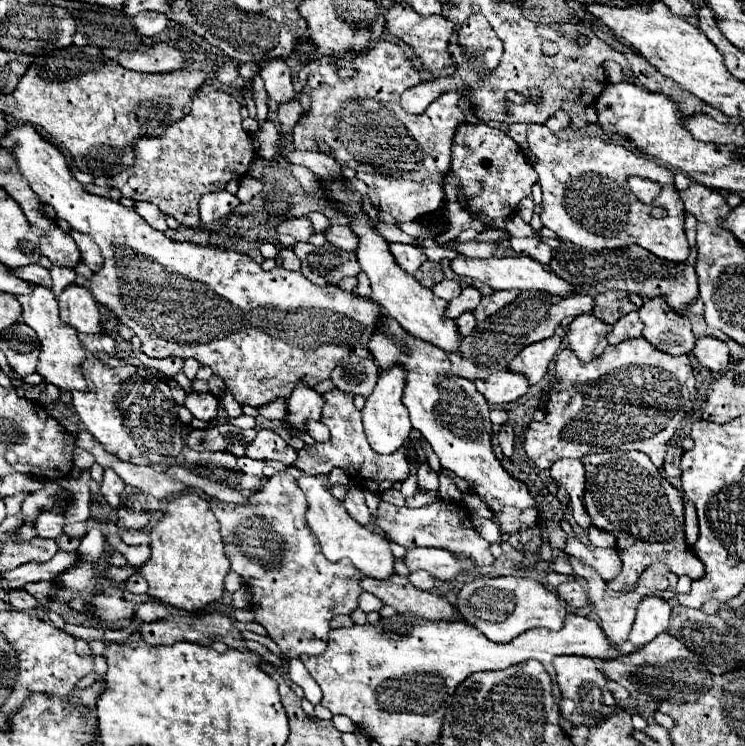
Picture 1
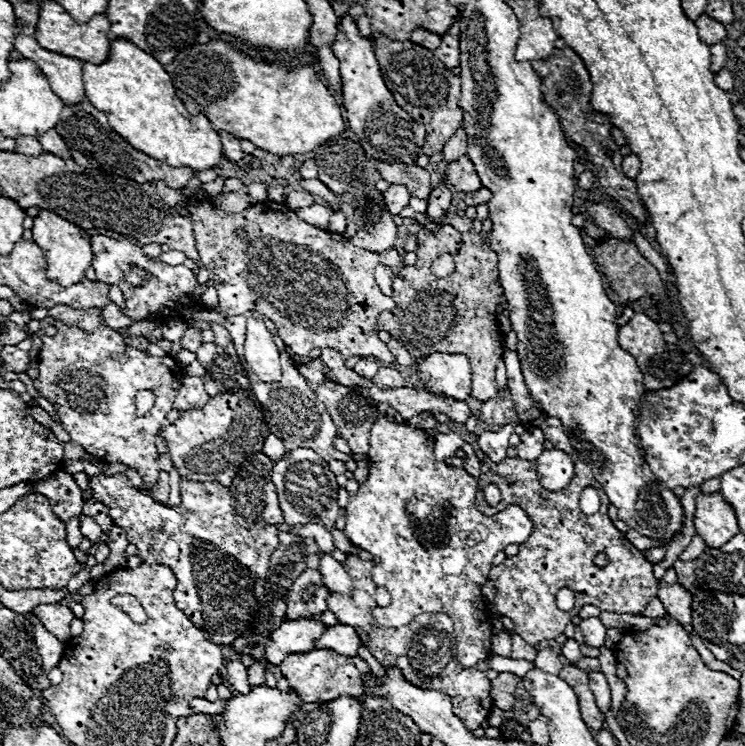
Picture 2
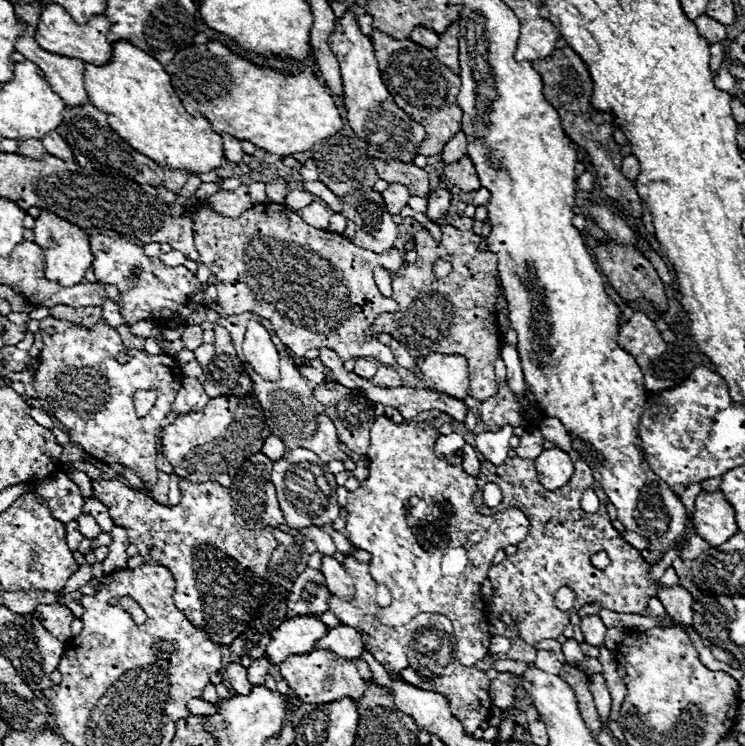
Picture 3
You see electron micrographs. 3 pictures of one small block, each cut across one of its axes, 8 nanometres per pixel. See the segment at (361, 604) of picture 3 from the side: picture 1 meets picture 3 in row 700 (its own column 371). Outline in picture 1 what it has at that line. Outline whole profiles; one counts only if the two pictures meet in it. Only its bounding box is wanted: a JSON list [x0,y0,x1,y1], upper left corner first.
[296,390,408,492]

